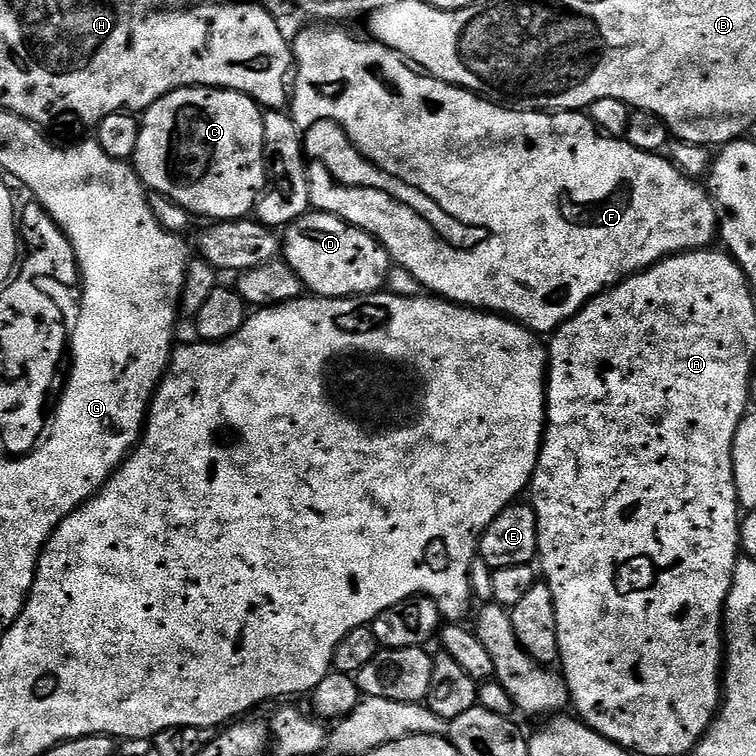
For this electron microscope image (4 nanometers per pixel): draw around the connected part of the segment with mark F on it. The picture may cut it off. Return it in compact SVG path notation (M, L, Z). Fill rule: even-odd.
M340 26L316 27L320 28L302 29L290 44L294 57L294 79L290 84L293 122L302 130L315 124L332 127L332 136L324 140L324 157L308 164L311 207L318 212L329 212L331 216L376 237L393 261L399 267L401 264L424 287L421 289L431 295L452 304L462 304L466 308L515 320L533 334L551 334L593 298L607 292L621 280L627 280L629 276L635 276L677 252L707 249L711 245L708 243L717 239L716 207L712 205L711 195L697 181L681 174L671 159L663 155L638 150L627 139L604 135L583 111L526 112L492 104L483 96L464 88L455 88L409 66L404 57L391 52L383 44L368 38L359 40L343 32Z

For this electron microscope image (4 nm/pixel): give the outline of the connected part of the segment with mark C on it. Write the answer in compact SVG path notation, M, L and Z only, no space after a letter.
M179 88L170 94L166 94L158 102L145 108L140 120L140 133L138 134L138 146L134 157L134 167L140 181L145 189L152 192L160 192L166 198L170 198L178 206L182 206L193 217L209 216L207 219L212 222L221 220L243 220L255 209L257 202L262 198L260 192L269 183L270 177L264 159L264 112L259 104L246 94L241 92L230 92L227 88Z

